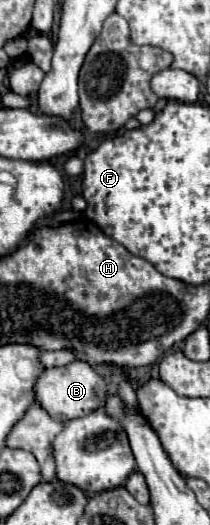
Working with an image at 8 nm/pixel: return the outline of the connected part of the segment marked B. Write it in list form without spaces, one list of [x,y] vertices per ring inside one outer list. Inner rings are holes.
[[[73,361],[63,367],[45,369],[35,381],[35,403],[41,405],[55,421],[71,421],[75,417],[83,417],[97,407],[103,407],[107,397],[105,381],[91,369],[91,365],[83,361]]]

